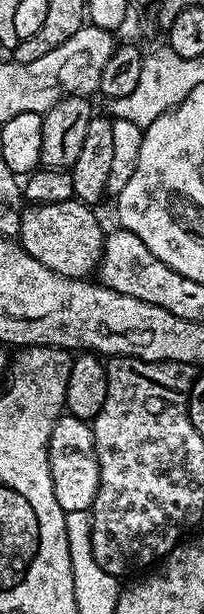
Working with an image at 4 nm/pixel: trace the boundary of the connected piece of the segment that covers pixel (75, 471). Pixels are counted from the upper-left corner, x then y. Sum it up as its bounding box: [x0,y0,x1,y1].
[49,414,101,512]

